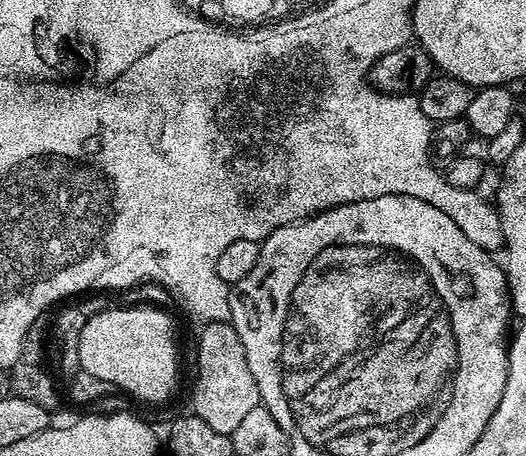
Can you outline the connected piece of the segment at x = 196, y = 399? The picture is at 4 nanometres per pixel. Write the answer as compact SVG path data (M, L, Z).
M206 323L200 328L201 336L197 339L197 380L193 383L192 414L199 416L215 433L232 436L234 429L251 413L251 409L262 406L259 385L255 385L255 377L251 377L251 365L247 365L247 353L243 353L243 341L239 341L239 333L232 323Z

